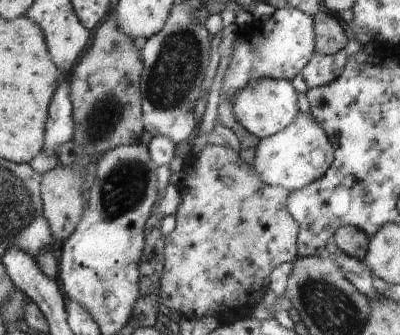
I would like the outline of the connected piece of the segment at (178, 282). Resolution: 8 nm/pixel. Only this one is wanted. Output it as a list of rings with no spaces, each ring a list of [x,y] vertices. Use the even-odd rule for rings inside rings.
[[[207,143],[199,152],[190,151],[183,155],[185,177],[177,185],[181,203],[175,213],[176,226],[165,236],[163,246],[163,289],[181,287],[179,293],[189,303],[195,303],[193,309],[187,309],[193,313],[203,311],[215,315],[231,311],[235,309],[235,305],[249,305],[251,289],[257,291],[257,285],[265,283],[265,279],[277,265],[285,261],[293,263],[299,257],[300,224],[288,210],[288,198],[291,193],[283,187],[269,185],[257,177],[255,169],[247,165],[233,148]]]

